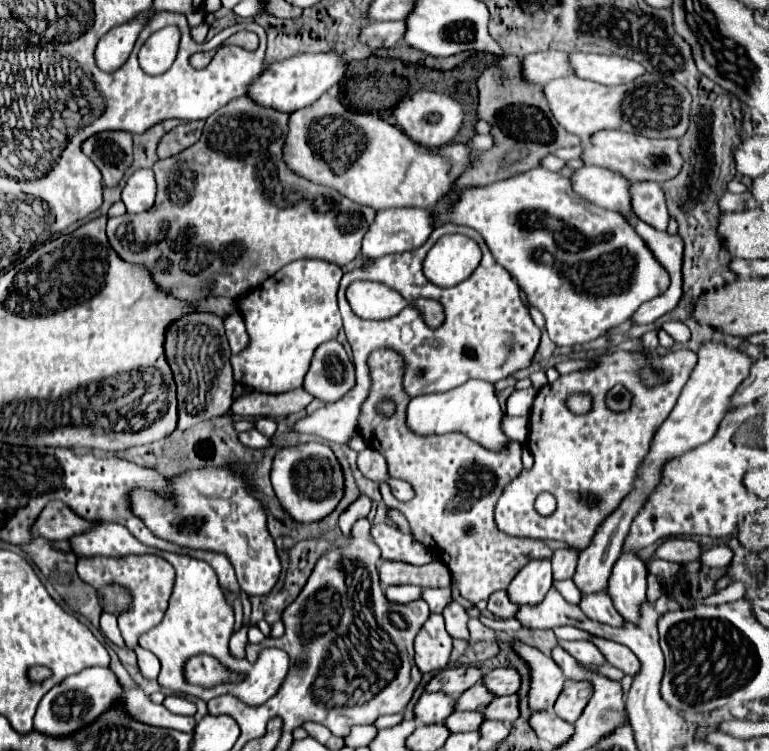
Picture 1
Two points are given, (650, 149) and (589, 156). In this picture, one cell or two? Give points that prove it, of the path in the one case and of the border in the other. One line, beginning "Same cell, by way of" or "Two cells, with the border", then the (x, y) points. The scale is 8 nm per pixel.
Same cell, by way of (620, 150)

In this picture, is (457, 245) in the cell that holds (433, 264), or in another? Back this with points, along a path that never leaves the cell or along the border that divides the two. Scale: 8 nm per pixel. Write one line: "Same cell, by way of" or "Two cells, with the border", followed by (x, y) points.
Same cell, by way of (445, 255)

